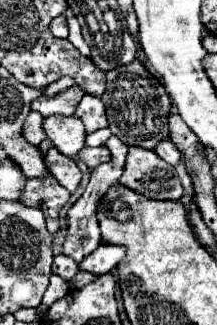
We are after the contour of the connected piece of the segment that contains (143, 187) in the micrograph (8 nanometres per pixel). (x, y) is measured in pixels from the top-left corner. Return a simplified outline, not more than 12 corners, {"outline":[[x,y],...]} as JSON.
{"outline":[[131,146],[119,182],[153,200],[179,200],[177,172]]}

